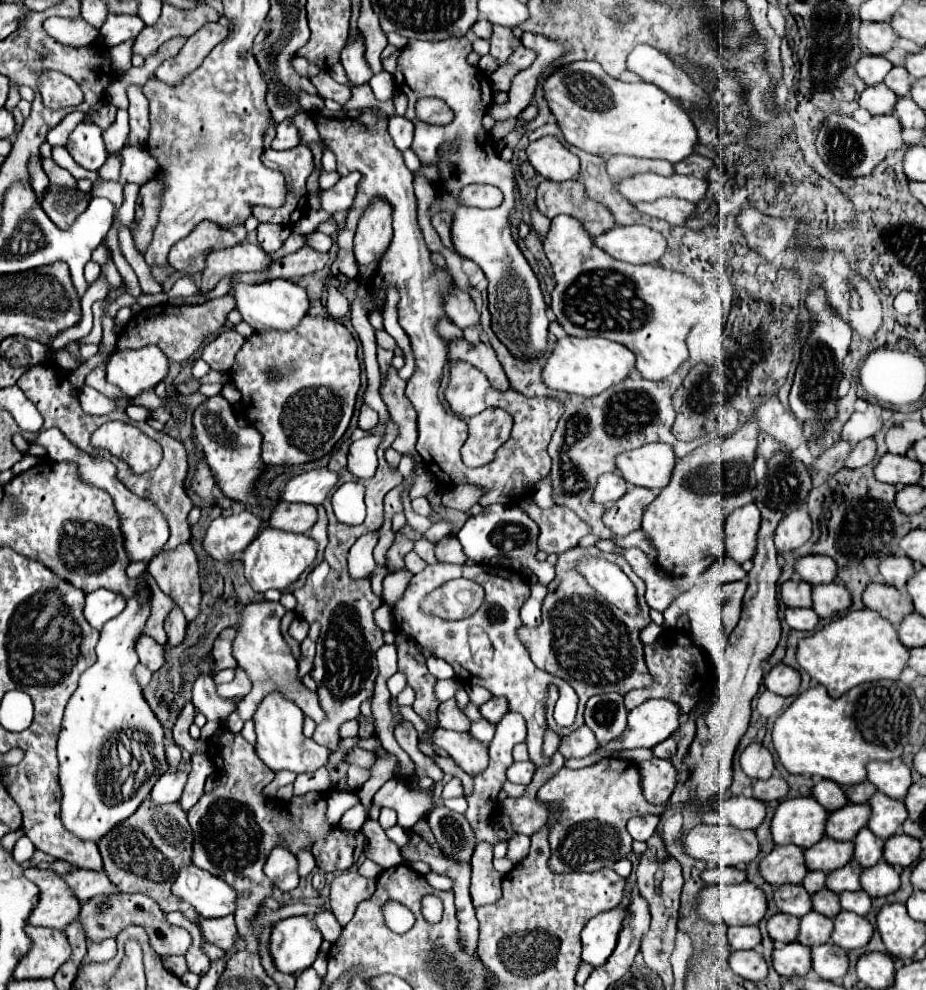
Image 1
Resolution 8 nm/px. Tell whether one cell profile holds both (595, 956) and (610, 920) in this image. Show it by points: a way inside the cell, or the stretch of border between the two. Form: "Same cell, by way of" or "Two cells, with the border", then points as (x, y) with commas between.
Same cell, by way of (606, 936)

